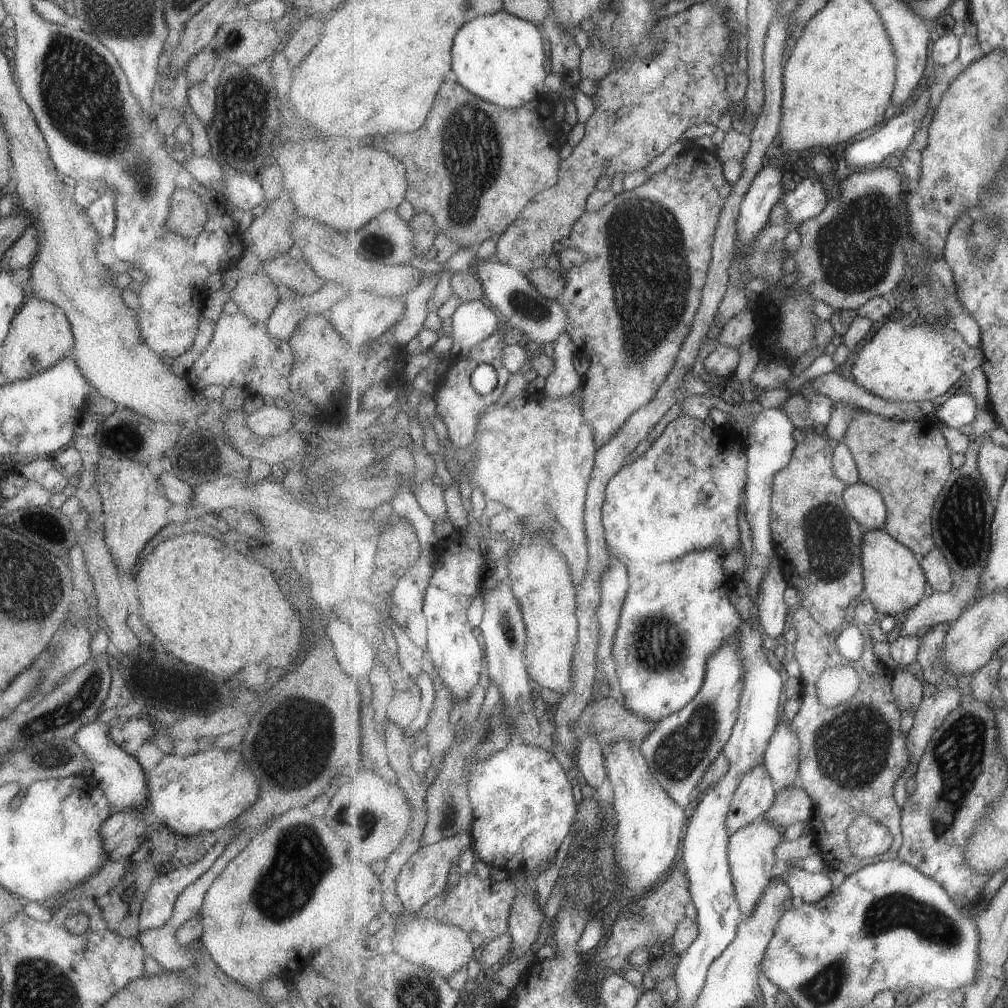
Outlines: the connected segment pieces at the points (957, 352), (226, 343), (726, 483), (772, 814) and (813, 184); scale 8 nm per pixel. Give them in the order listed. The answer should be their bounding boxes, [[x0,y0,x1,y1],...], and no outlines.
[[851,321,984,403],[192,312,294,396],[602,416,748,564],[764,781,816,828],[783,178,830,226]]

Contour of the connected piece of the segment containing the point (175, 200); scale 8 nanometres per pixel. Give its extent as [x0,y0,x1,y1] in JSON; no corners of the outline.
[164,187,207,237]

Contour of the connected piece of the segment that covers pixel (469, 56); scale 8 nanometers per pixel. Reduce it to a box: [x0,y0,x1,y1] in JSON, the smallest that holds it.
[453,9,549,109]

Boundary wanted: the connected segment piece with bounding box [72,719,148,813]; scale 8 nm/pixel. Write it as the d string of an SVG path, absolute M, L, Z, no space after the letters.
M97 719L80 726L73 735L73 740L85 753L89 768L92 770L91 781L99 787L108 800L112 812L128 811L133 807L145 806L148 799L145 797L146 776L137 763L135 757L129 756L109 736L110 727L107 723Z

